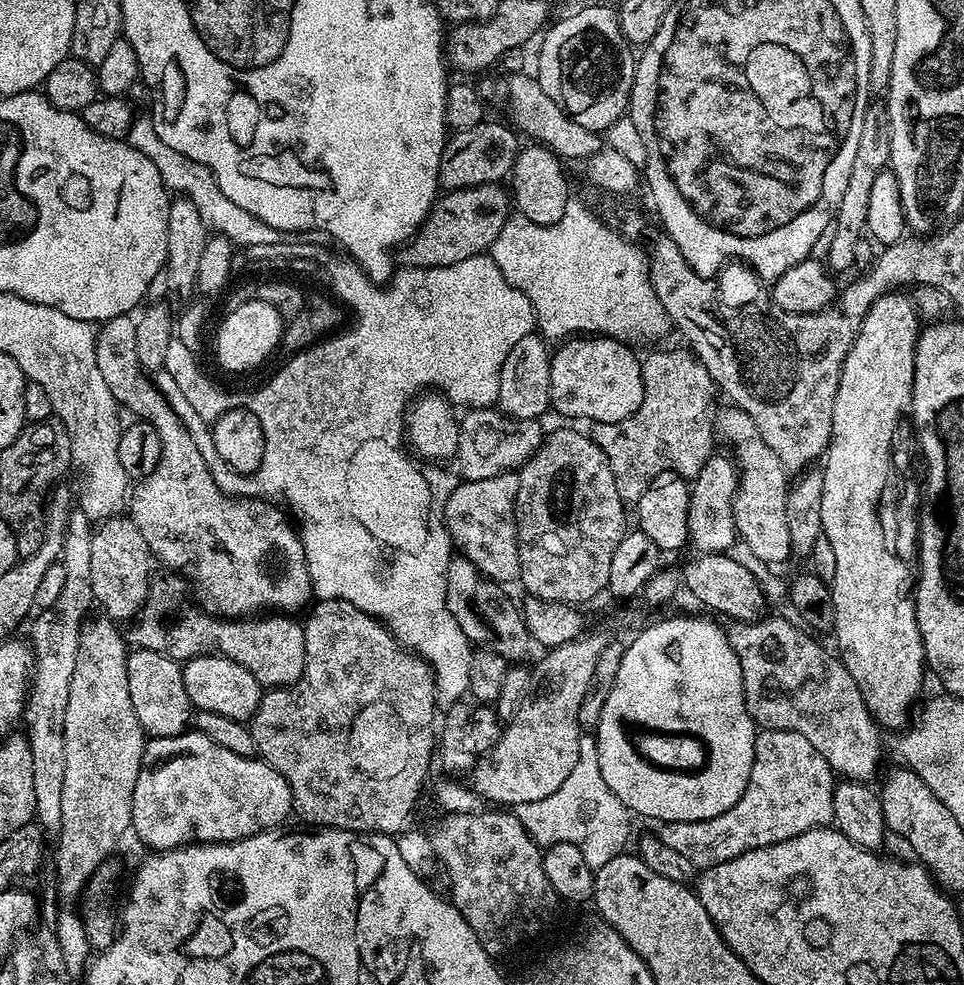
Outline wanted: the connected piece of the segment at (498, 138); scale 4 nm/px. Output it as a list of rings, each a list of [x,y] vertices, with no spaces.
[[[485,122],[470,130],[452,132],[449,135],[444,146],[444,155],[440,157],[440,183],[445,189],[495,184],[511,173],[518,151],[518,136],[507,123],[504,124]]]

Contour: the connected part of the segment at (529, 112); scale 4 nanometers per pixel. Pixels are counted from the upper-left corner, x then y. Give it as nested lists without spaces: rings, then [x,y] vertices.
[[[522,71],[509,75],[507,79],[506,100],[508,96],[509,116],[507,119],[511,121],[519,133],[525,132],[526,135],[532,136],[528,138],[545,145],[565,161],[587,161],[588,157],[593,156],[601,148],[601,133],[586,130],[586,126],[581,126],[580,123],[574,122],[574,118],[567,116],[558,106],[558,102],[554,102],[554,98],[550,98],[550,94],[546,94],[546,90],[542,90],[535,75]]]

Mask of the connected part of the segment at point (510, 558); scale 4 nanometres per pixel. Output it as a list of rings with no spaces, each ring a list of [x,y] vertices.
[[[513,470],[482,481],[457,483],[444,507],[448,535],[459,555],[465,556],[483,576],[497,582],[515,581],[520,574],[520,555],[516,537],[516,499],[520,473]]]

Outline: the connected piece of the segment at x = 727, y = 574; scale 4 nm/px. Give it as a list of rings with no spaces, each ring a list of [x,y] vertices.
[[[706,552],[693,557],[693,560],[682,568],[682,584],[698,603],[709,608],[709,613],[717,612],[712,613],[717,617],[729,616],[727,619],[732,622],[758,620],[765,615],[764,588],[742,561],[735,560],[732,554],[722,552]]]

